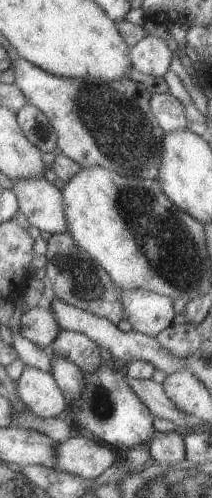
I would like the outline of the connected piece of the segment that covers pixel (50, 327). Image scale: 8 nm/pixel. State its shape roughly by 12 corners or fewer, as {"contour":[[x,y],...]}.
{"contour":[[50,307],[26,309],[19,332],[46,348],[59,328]]}

